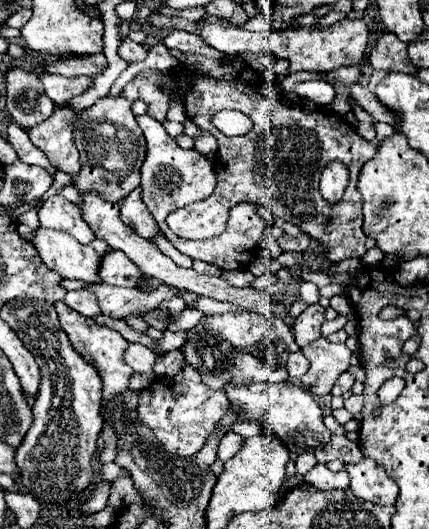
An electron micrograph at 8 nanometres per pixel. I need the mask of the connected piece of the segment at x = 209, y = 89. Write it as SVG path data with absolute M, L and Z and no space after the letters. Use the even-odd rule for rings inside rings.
M196 54L184 56L192 66L172 73L154 70L154 80L148 82L142 78L142 72L122 90L122 96L128 96L130 100L140 98L148 102L148 114L160 122L166 120L168 102L180 100L186 116L198 128L212 132L218 140L218 154L214 160L214 170L218 176L216 190L212 196L172 212L166 218L170 230L188 240L216 238L226 229L232 206L240 202L260 202L266 204L276 216L300 226L302 232L320 240L330 262L364 256L366 236L362 230L362 196L356 190L356 184L360 168L376 154L378 146L362 140L356 128L336 114L322 110L304 114L302 108L286 108L282 104L280 89L264 80L260 81L260 72L248 68L238 56L228 56L222 60L210 60ZM222 108L234 108L250 116L254 122L252 132L238 138L218 134L212 124L212 116ZM332 160L344 160L344 166L350 170L350 184L340 204L330 206L324 204L324 198L318 192L318 180L324 166Z

